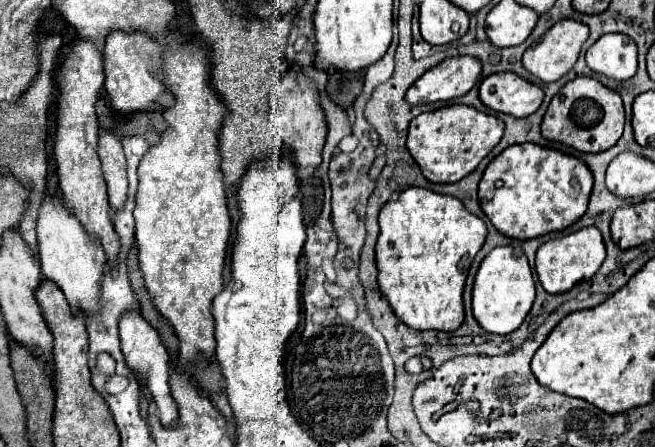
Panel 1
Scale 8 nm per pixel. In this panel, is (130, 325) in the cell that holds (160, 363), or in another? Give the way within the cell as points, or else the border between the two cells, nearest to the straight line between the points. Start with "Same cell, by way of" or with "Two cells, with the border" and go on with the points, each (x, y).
Same cell, by way of (135, 337)

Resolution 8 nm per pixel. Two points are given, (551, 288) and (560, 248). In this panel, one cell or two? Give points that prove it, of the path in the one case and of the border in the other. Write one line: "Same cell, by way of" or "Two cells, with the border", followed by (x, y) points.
Same cell, by way of (555, 285)

